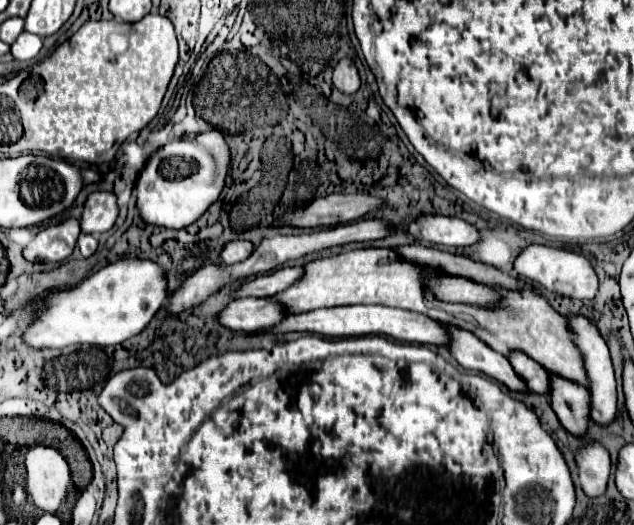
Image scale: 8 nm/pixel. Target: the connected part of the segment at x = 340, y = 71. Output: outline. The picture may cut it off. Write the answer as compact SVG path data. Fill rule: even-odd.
M342 59L336 69L334 69L334 77L332 77L332 83L338 91L346 93L346 95L352 95L360 89L360 75L354 67L354 63L350 59Z

